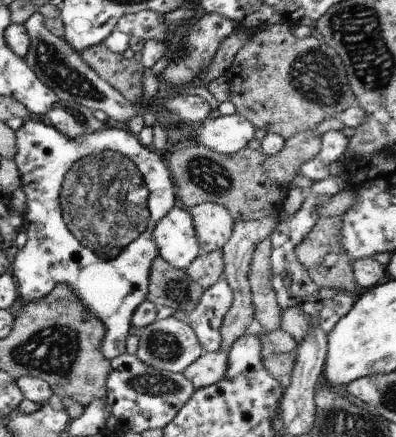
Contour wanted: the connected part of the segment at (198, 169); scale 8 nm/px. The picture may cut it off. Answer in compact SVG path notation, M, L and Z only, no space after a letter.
M310 129L288 138L282 151L274 156L248 147L236 154L224 155L191 142L169 149L166 156L177 184L180 205L189 209L204 202L214 202L227 208L235 221L240 221L278 214L282 209L281 198L292 179L300 175L301 165L314 159L320 150L321 135L316 129Z

